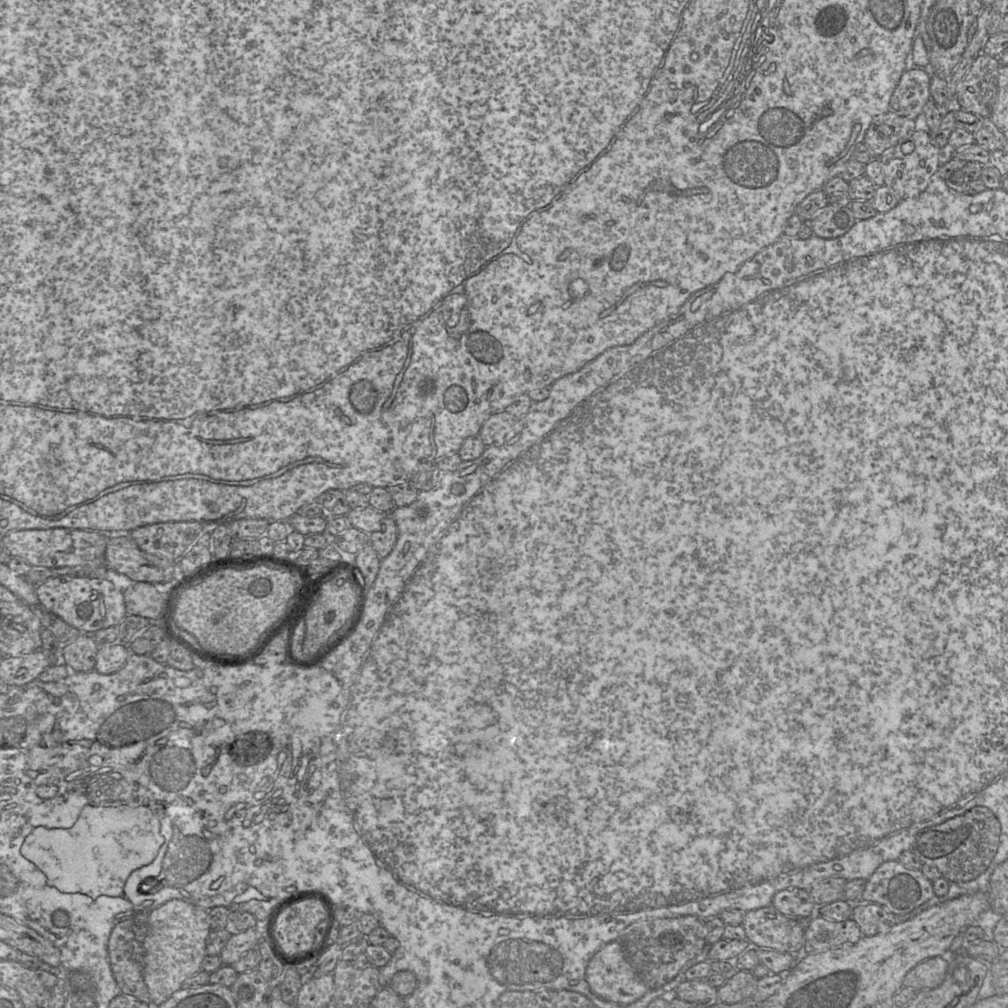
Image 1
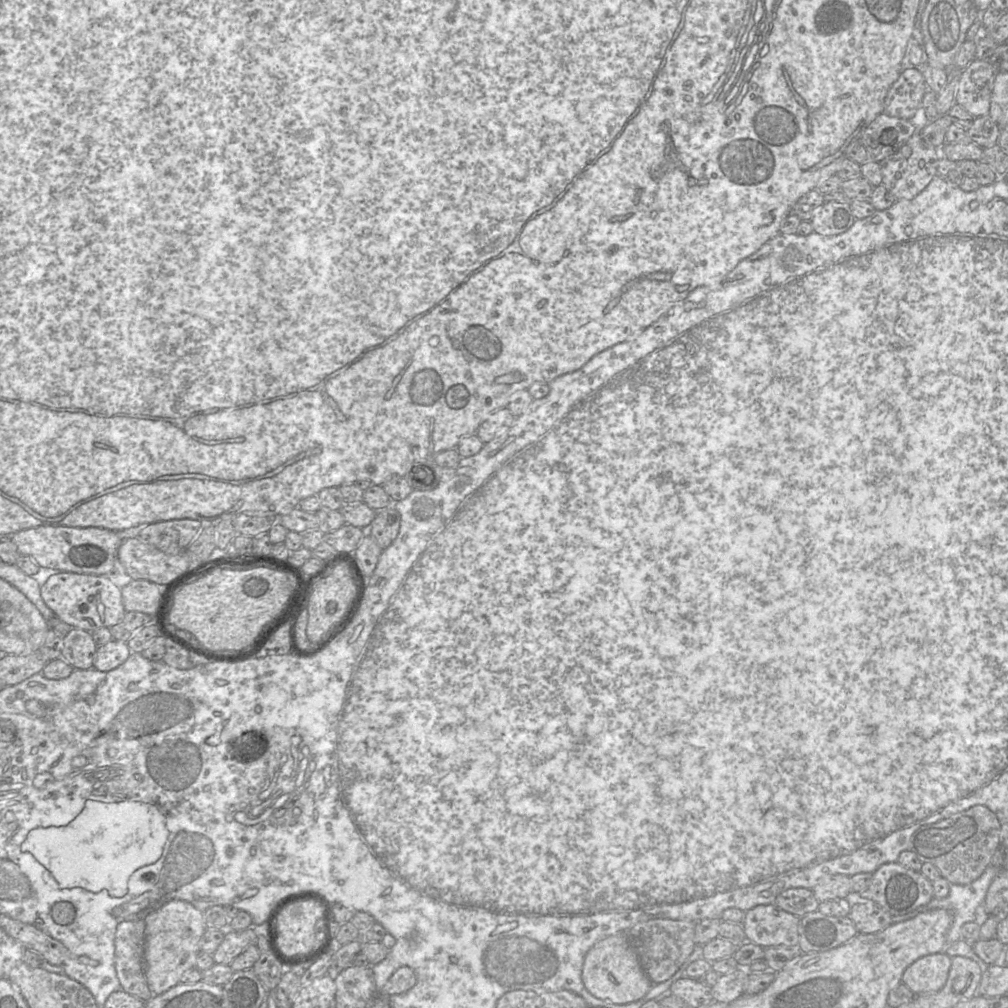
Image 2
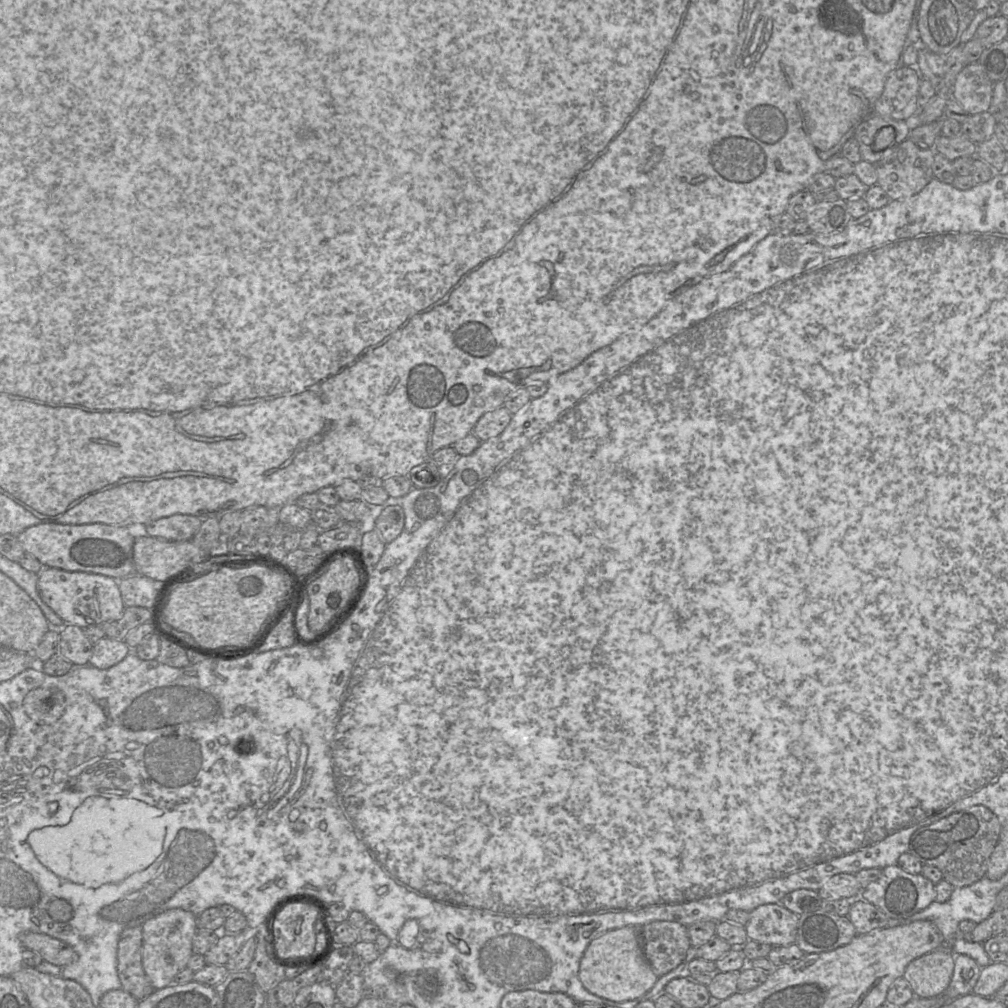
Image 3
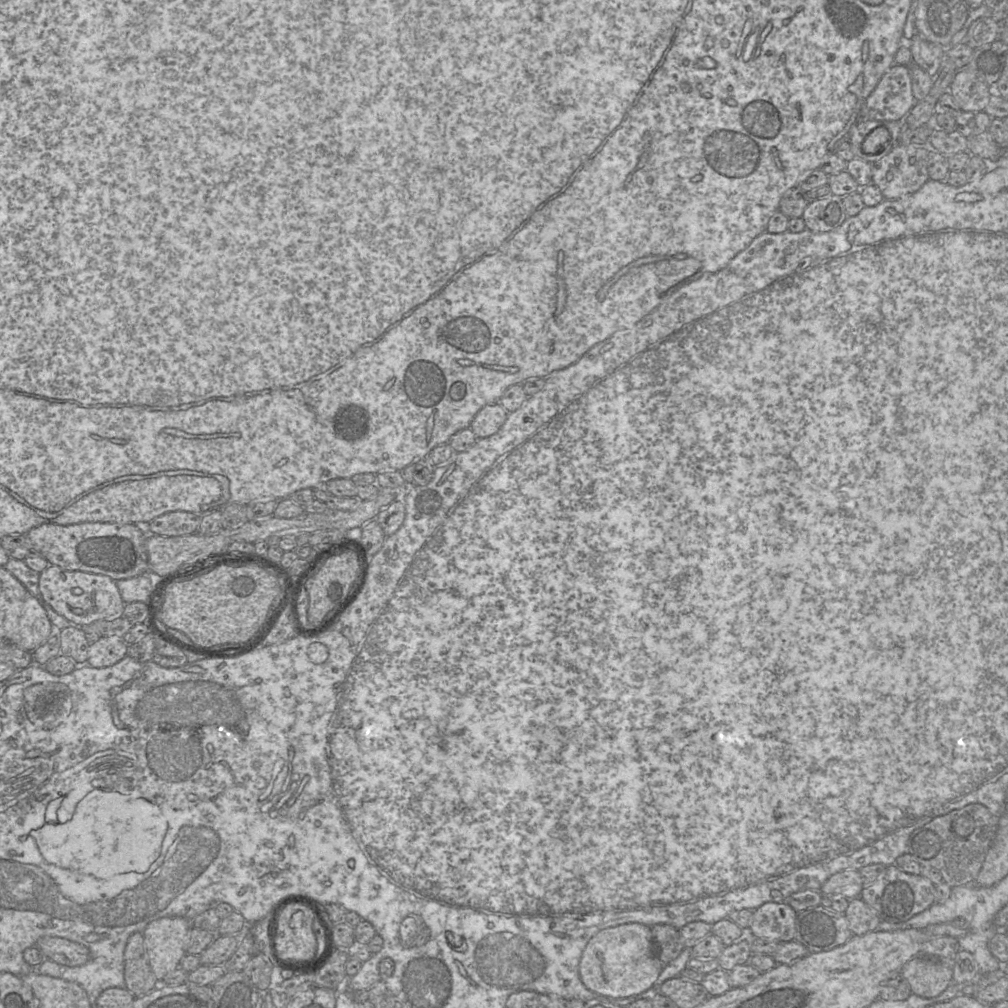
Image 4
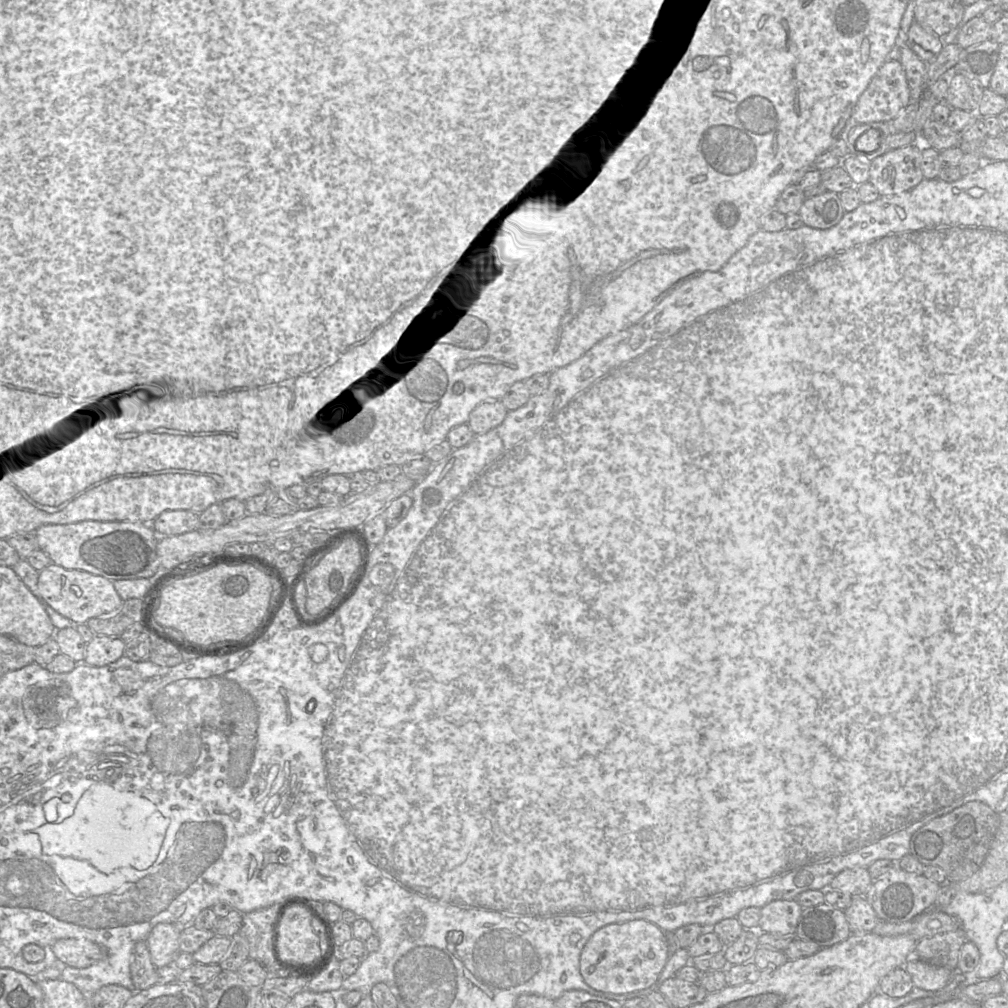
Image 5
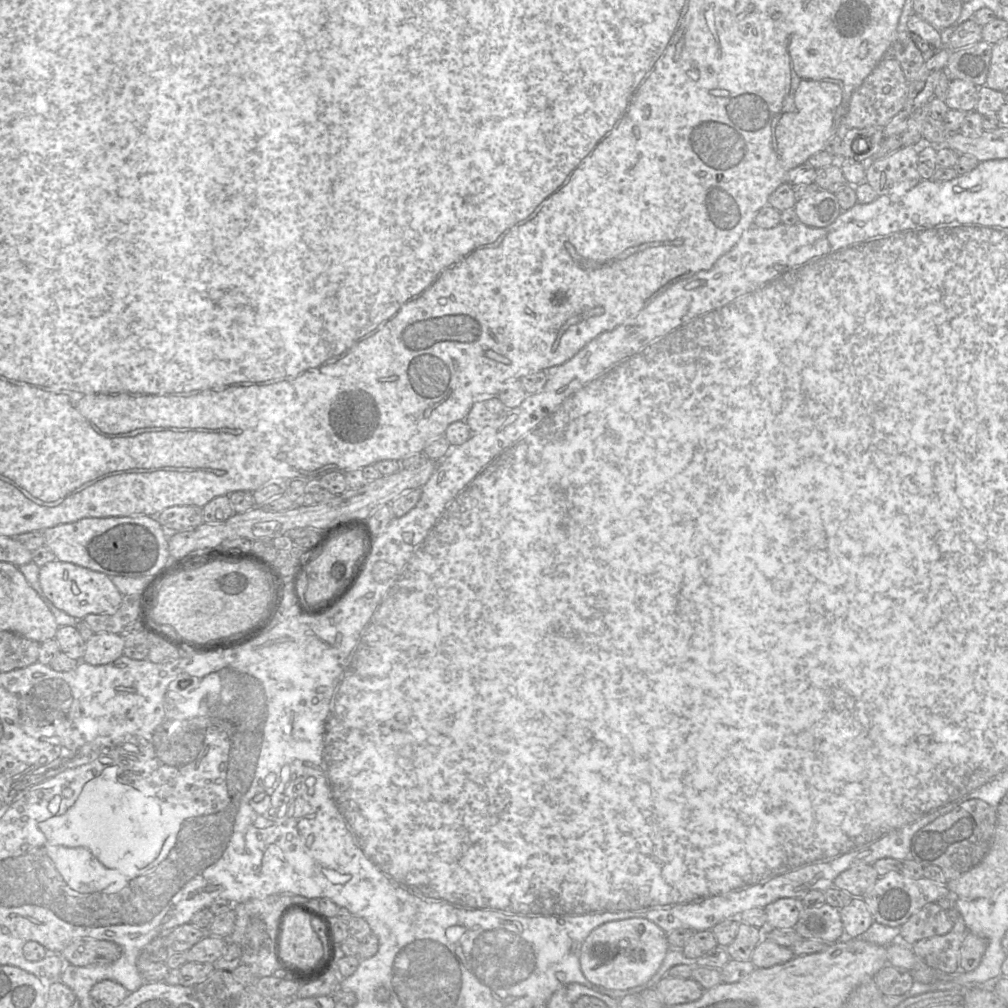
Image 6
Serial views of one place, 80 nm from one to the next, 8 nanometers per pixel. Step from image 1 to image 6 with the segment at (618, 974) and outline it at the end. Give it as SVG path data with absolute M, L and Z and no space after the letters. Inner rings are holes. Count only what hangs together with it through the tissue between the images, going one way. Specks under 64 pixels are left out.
M640 917L612 920L586 937L580 951L580 967L590 982L625 990L646 983L659 969L668 950L667 933L652 921Z

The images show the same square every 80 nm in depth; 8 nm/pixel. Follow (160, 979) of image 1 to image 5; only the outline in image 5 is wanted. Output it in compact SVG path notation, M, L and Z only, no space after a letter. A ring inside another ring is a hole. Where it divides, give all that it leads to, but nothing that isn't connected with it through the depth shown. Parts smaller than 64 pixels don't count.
M159 923L149 933L146 943L153 965L158 967L173 963L181 952L179 937L181 928L171 923Z

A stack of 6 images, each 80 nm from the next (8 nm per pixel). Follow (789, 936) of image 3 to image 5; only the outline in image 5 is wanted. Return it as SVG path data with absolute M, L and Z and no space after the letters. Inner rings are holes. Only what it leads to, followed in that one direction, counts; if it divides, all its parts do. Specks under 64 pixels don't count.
M796 900L772 901L761 908L758 931L793 936L802 910Z

